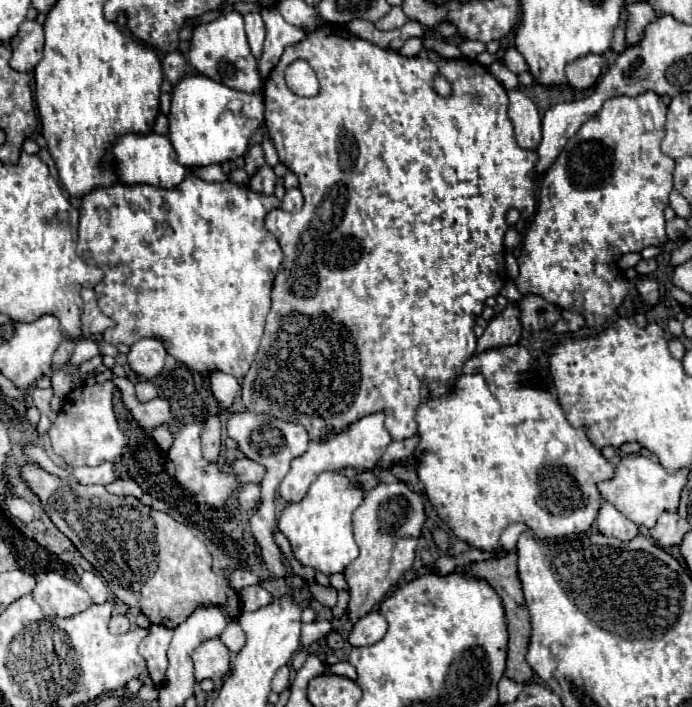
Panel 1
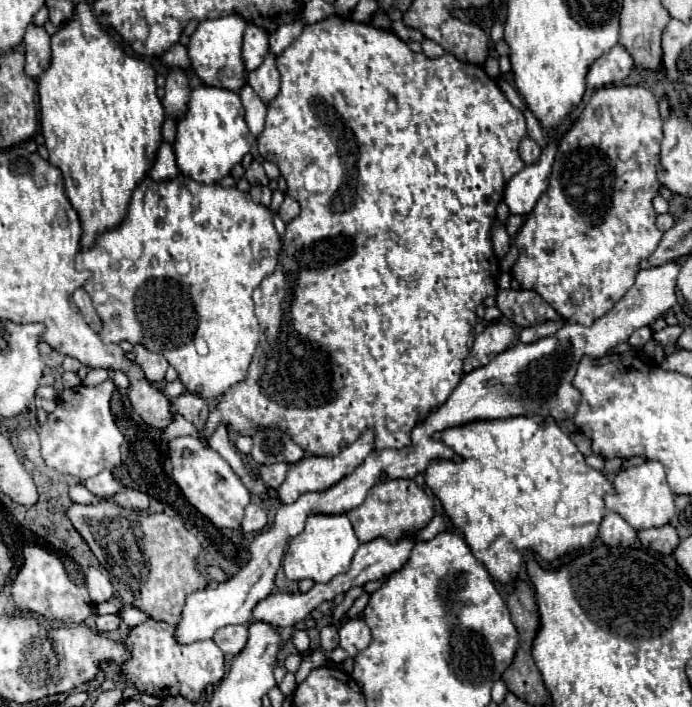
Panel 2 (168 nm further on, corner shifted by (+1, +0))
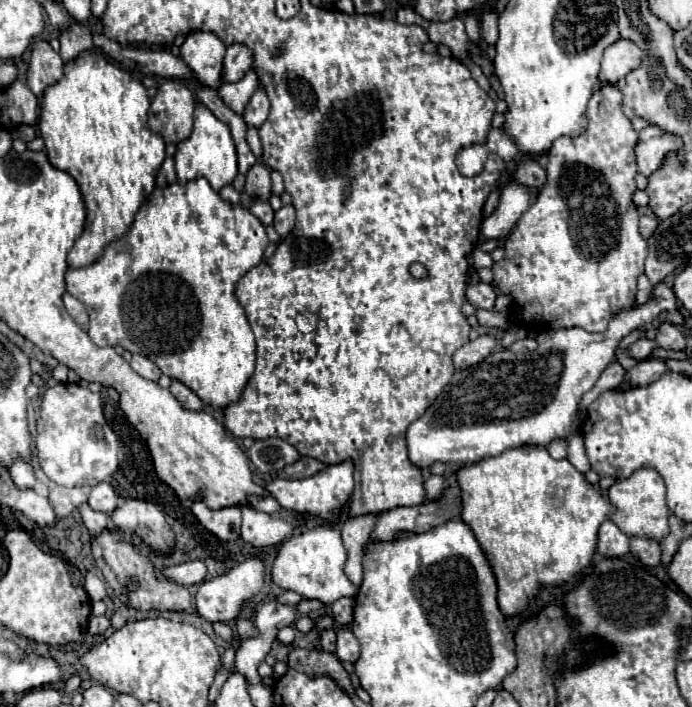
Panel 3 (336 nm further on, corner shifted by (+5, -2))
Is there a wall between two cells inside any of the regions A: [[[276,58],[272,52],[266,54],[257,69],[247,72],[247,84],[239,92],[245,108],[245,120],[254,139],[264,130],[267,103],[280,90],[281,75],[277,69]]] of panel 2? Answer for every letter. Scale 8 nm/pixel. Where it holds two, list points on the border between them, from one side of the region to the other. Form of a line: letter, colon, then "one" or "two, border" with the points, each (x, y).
A: two, border (246, 84), (257, 94), (266, 104)

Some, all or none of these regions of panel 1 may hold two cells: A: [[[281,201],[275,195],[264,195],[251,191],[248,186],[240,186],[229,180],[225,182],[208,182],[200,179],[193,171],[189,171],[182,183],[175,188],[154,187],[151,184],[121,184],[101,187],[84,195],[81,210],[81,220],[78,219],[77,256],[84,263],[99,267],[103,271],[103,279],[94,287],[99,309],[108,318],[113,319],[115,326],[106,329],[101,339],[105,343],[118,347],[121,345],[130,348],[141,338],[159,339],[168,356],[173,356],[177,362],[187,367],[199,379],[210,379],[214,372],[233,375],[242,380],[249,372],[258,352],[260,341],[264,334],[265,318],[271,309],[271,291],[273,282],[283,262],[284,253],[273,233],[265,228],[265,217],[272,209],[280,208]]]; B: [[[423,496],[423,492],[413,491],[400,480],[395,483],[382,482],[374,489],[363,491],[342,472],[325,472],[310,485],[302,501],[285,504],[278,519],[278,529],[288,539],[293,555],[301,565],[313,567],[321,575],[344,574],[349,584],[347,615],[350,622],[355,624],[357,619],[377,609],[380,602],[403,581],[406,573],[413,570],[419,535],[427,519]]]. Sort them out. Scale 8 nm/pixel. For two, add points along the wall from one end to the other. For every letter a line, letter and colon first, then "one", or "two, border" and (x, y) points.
A: one
B: two, border (366, 491), (351, 515), (352, 534), (358, 546), (358, 555), (344, 569), (344, 573)

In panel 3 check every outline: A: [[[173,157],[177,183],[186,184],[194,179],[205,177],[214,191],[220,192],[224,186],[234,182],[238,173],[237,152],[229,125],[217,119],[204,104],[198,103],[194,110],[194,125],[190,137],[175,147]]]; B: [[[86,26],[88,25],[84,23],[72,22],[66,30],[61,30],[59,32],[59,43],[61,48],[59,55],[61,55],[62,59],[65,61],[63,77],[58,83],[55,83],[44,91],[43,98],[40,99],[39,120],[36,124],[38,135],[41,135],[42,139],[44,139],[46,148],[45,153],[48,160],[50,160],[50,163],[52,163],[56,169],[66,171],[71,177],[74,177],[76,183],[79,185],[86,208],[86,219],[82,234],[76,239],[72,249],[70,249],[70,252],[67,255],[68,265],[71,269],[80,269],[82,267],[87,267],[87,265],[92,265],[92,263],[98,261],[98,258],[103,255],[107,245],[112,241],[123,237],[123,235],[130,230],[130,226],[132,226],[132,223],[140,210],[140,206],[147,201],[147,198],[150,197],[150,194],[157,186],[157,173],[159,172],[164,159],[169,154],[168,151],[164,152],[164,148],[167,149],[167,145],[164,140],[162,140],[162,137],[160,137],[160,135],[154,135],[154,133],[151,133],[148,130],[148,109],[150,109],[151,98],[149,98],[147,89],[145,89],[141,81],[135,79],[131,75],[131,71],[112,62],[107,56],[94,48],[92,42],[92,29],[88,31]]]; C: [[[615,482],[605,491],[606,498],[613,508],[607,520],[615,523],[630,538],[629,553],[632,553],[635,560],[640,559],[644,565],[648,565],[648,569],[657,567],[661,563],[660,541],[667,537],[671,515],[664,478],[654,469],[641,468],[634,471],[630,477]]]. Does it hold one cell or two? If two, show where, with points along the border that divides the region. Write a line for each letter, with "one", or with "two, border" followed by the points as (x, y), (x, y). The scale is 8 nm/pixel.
A: one
B: two, border (95, 48), (84, 51), (76, 58), (65, 62)
C: two, border (629, 537), (635, 535), (659, 542)

